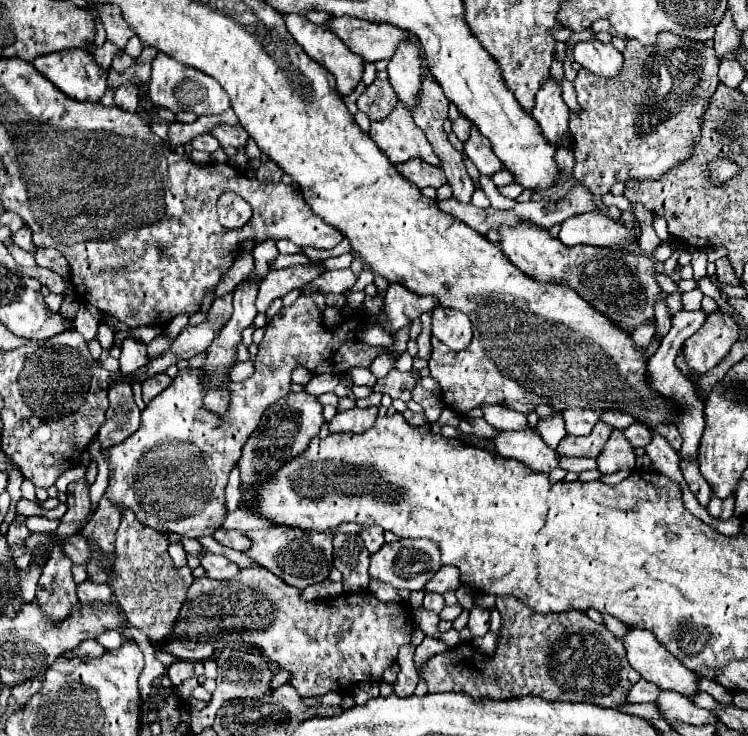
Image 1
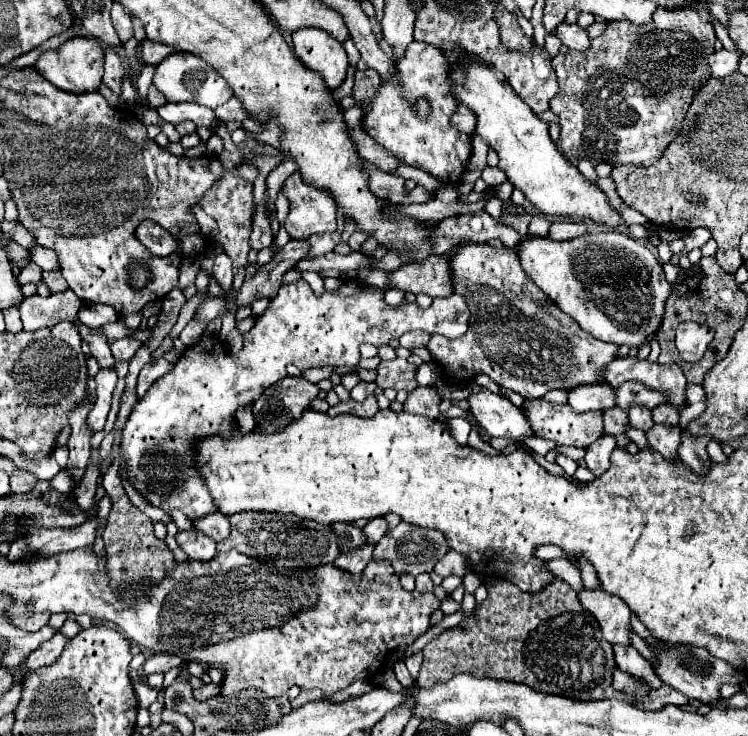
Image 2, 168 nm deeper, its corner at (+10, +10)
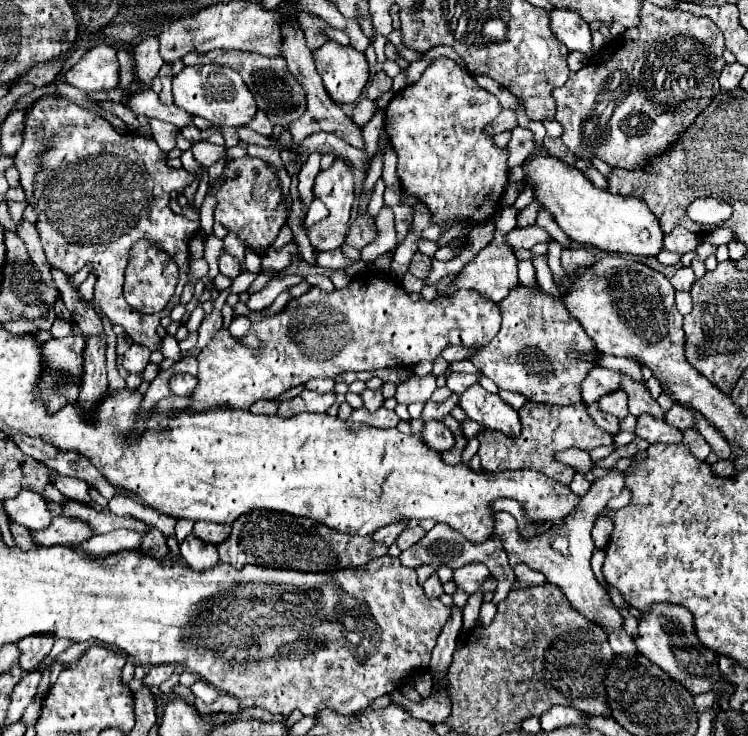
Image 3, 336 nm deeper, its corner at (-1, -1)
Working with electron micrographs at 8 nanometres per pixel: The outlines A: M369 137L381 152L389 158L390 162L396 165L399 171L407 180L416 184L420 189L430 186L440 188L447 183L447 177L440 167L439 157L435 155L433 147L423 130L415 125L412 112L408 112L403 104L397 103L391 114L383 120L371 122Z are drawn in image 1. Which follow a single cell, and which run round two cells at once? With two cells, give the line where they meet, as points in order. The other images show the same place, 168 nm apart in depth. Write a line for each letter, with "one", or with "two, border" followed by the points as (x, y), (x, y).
A: two, border (395, 164), (407, 159), (419, 158), (439, 166)

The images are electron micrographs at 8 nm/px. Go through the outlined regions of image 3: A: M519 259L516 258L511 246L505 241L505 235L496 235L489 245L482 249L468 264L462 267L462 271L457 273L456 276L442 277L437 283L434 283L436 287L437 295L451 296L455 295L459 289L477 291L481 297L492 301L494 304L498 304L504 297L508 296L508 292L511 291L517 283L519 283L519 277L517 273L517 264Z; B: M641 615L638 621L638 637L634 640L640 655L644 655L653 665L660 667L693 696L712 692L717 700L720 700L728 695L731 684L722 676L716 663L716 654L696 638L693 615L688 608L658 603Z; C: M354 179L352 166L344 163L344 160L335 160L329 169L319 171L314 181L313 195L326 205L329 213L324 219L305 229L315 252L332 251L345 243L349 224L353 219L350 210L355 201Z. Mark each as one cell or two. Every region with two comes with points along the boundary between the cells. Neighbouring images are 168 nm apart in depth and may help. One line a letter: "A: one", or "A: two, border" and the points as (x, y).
A: one
B: one
C: one

